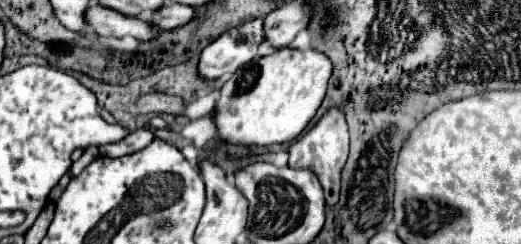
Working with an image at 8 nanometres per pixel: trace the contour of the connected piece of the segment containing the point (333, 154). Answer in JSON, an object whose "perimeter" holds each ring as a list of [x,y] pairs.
{"perimeter":[[[331,109],[321,117],[321,121],[309,129],[303,137],[291,143],[289,147],[289,167],[291,169],[313,169],[317,175],[323,193],[325,193],[325,203],[333,207],[339,201],[339,179],[341,179],[341,169],[347,161],[349,155],[349,133],[347,133],[347,123],[341,111]]]}

